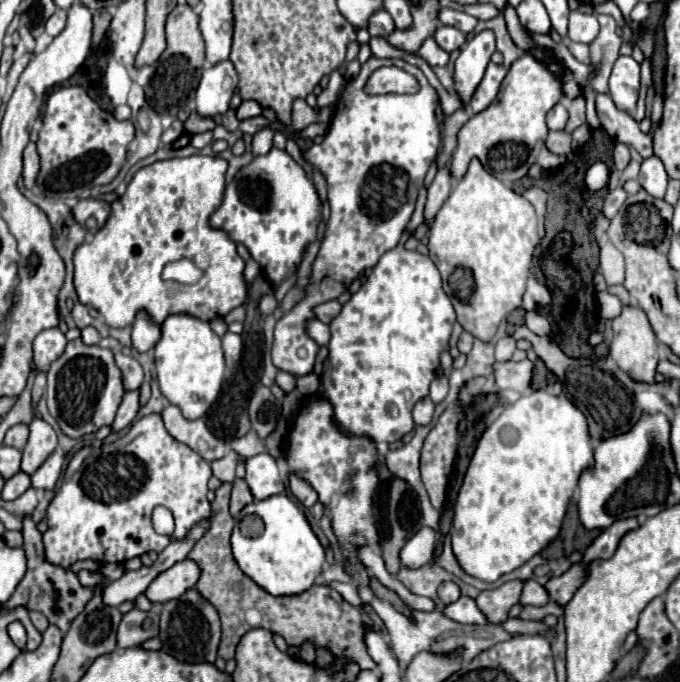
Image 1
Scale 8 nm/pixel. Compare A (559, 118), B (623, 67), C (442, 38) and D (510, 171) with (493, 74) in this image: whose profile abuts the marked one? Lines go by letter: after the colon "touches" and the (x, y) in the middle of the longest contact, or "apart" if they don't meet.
A: apart
B: apart
C: apart
D: touches (495, 96)

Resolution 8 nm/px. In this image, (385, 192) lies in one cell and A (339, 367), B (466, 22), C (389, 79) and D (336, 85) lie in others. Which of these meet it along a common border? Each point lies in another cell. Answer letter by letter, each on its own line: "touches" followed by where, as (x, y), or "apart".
A: touches (384, 253)
B: apart
C: touches (392, 92)
D: touches (341, 94)

